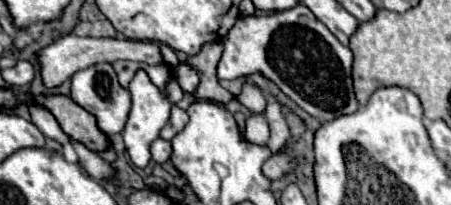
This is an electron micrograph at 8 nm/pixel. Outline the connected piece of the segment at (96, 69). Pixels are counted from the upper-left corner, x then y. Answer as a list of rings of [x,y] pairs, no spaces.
[[[96,63],[88,69],[82,69],[72,75],[72,95],[70,95],[80,107],[84,107],[88,113],[96,115],[98,127],[106,135],[120,133],[126,125],[128,113],[130,113],[130,91],[124,89],[118,83],[118,75],[112,67],[112,63]]]

